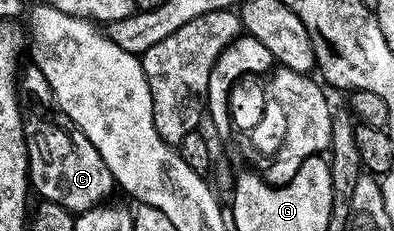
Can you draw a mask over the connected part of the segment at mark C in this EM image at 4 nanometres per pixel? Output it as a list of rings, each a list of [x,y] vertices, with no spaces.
[[[32,65],[25,66],[20,68],[17,80],[17,104],[25,125],[30,188],[36,194],[38,191],[44,202],[63,205],[63,209],[74,213],[104,204],[110,198],[108,195],[115,191],[107,161],[99,157],[99,149],[87,141],[84,133],[58,111],[51,85],[47,85],[41,70]]]

